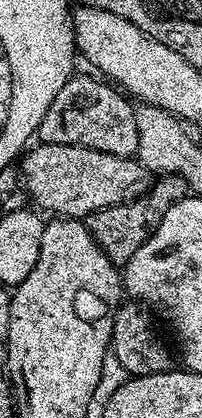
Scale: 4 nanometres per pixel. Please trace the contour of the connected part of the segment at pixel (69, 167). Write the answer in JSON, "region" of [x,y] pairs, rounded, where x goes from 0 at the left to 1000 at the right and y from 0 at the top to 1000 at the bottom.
{"region":[[[163,344],[114,368],[89,404],[153,488],[183,502],[257,510],[238,514],[297,524],[416,524],[490,500],[678,481],[752,450],[762,431],[752,407],[698,385],[465,361],[401,347]]]}

